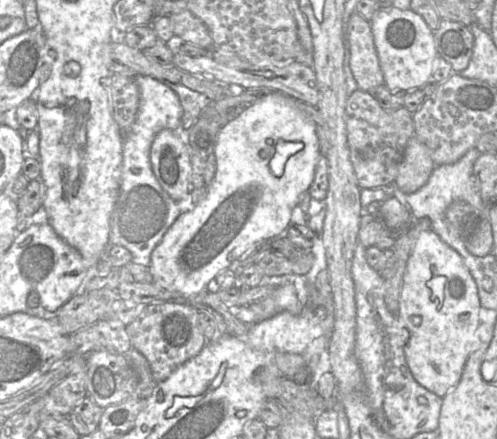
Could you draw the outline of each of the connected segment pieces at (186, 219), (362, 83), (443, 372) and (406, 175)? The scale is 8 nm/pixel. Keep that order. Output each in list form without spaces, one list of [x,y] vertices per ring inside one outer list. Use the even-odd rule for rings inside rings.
[[[284,93],[269,94],[245,108],[238,116],[222,127],[217,136],[214,149],[216,173],[207,196],[193,209],[180,214],[151,253],[148,267],[154,281],[159,286],[170,292],[178,292],[187,297],[201,293],[207,290],[208,285],[219,272],[240,260],[256,243],[266,239],[275,239],[285,233],[290,223],[292,210],[298,205],[301,193],[307,191],[313,182],[315,168],[321,156],[315,127],[305,114],[295,106],[294,99]]]
[[[357,12],[347,23],[346,38],[350,49],[350,68],[358,89],[370,92],[384,85],[370,22]]]
[[[432,229],[421,231],[406,264],[397,317],[404,322],[409,331],[404,354],[414,379],[441,398],[458,384],[469,355],[479,348],[477,327],[480,324],[480,307],[477,285],[459,253],[447,245]],[[413,315],[421,318],[418,326],[411,322],[410,318]]]
[[[413,136],[407,143],[395,184],[403,193],[416,192],[426,184],[435,167],[427,146]]]

